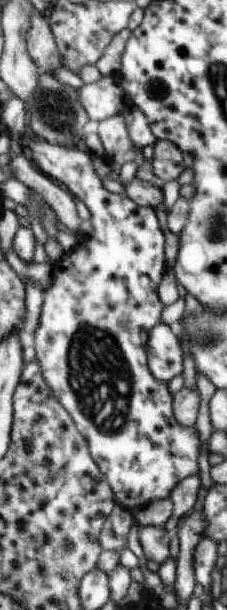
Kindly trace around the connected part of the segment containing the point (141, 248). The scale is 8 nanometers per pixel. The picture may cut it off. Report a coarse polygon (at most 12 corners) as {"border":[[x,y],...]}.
{"border":[[85,148],[24,149],[91,214],[52,266],[42,376],[135,512],[199,472],[146,344],[155,208]]}

